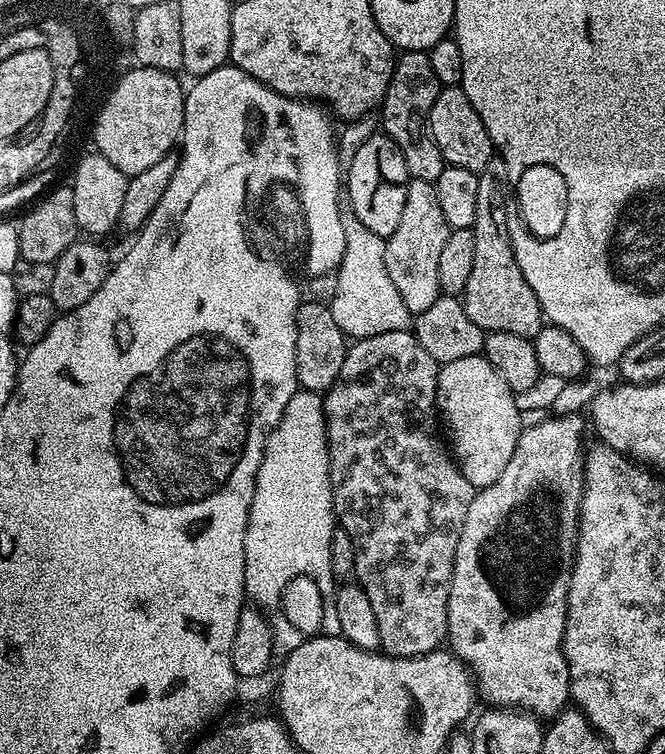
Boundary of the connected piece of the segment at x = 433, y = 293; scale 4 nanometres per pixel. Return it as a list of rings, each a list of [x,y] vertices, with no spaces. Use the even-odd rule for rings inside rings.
[[[409,179],[406,186],[406,207],[402,210],[402,219],[398,221],[394,234],[390,234],[385,239],[384,245],[386,246],[386,274],[390,274],[390,279],[394,282],[398,295],[402,297],[402,303],[410,314],[434,306],[434,302],[442,295],[438,286],[438,261],[449,231],[446,217],[442,215],[442,209],[438,207],[435,183],[430,180]]]

